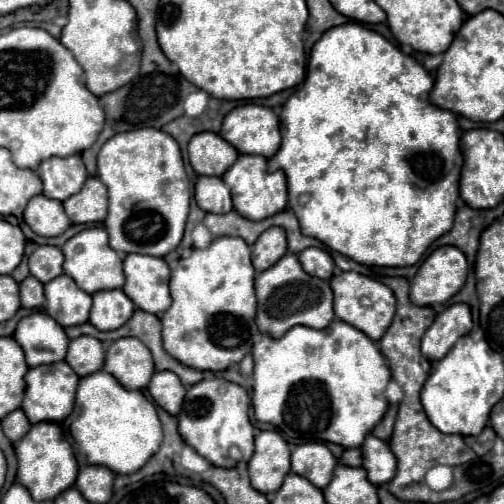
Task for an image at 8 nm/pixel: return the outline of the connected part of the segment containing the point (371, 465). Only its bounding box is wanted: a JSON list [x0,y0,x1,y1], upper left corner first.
[362,434,396,486]

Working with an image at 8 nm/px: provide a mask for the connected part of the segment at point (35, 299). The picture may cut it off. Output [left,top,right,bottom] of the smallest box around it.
[20,276,44,310]

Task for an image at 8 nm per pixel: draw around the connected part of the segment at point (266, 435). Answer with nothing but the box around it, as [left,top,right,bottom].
[248,432,290,494]

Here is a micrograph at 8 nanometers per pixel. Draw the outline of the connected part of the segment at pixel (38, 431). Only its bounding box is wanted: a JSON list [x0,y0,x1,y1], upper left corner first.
[14,422,78,500]

